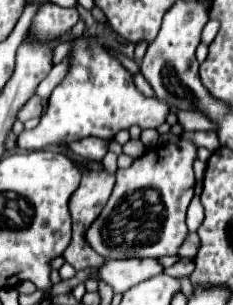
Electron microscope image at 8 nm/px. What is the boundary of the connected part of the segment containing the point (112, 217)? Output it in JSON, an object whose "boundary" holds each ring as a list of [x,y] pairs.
{"boundary":[[[179,138],[173,144],[149,148],[131,168],[117,170],[115,190],[87,232],[91,248],[105,258],[161,258],[177,254],[189,234],[185,212],[195,188],[195,158],[197,146]]]}

